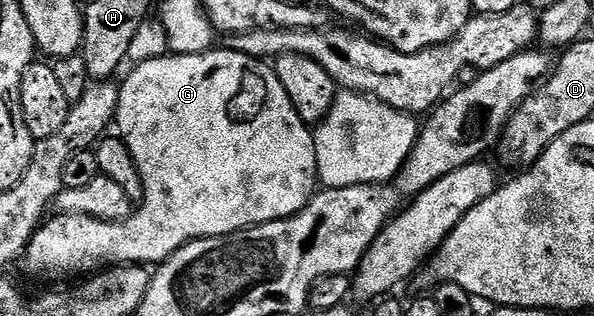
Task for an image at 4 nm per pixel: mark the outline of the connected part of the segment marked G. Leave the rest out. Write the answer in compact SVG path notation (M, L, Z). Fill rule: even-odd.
M224 46L214 47L208 52L196 52L186 56L170 54L160 56L136 65L134 72L120 85L121 93L117 103L115 124L118 124L119 135L131 150L135 162L139 166L141 181L145 184L145 198L140 201L141 208L134 211L125 220L96 220L93 216L71 216L57 214L46 219L38 228L37 233L29 240L23 253L25 268L37 280L69 280L72 276L84 277L86 274L96 274L110 266L160 266L171 254L175 254L184 244L192 240L202 240L208 236L226 236L232 232L242 232L254 224L266 224L272 220L282 220L295 215L309 204L309 200L318 191L319 177L317 175L317 147L313 141L310 125L299 118L295 106L291 106L291 98L287 98L287 90L273 73L272 67L266 61L256 60L247 54L239 54Z

